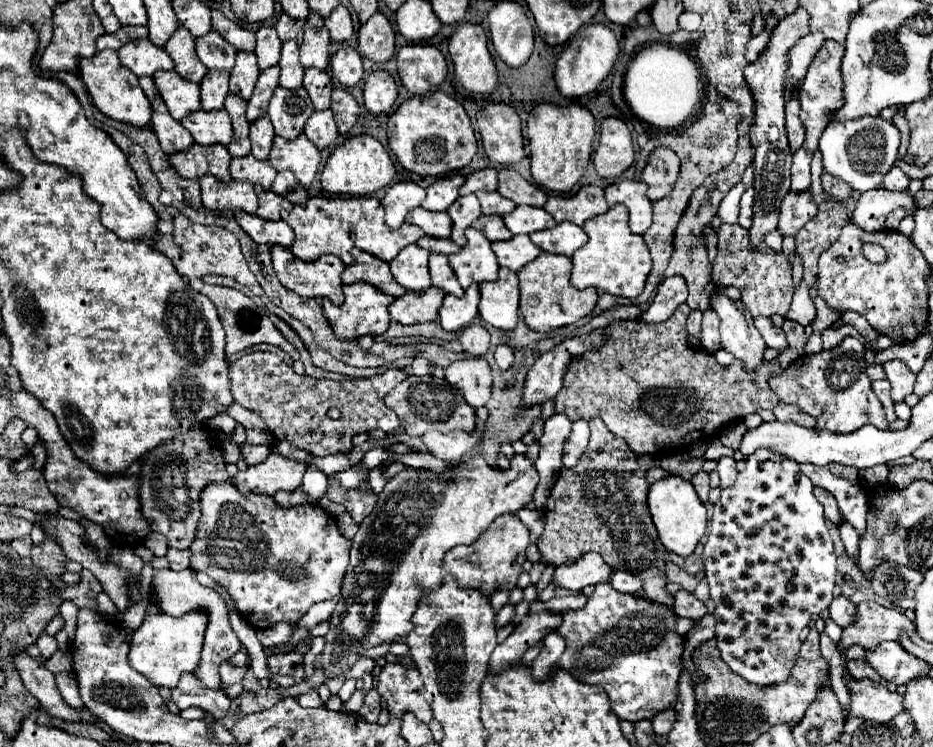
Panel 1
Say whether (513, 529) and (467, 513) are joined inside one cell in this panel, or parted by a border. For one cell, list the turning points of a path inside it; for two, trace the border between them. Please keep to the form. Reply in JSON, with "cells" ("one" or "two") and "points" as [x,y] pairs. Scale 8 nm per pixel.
{"cells":"two","points":[[452,550],[455,546],[473,545],[473,542],[476,542],[477,538],[492,525],[495,518],[501,517],[503,514],[514,514]]}

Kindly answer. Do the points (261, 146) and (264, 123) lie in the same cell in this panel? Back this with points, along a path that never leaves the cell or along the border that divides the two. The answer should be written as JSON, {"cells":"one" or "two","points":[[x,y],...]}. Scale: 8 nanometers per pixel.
{"cells":"one","points":[[259,139]]}

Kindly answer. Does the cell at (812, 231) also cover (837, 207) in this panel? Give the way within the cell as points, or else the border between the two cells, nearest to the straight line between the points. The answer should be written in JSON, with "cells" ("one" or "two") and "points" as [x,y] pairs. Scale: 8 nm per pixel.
{"cells":"one","points":[[827,221]]}

